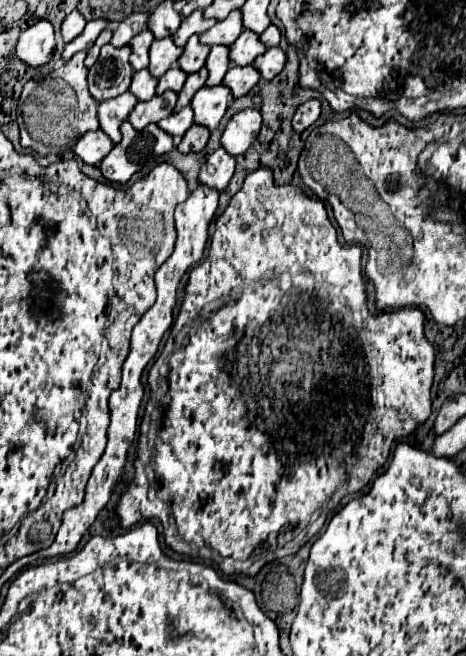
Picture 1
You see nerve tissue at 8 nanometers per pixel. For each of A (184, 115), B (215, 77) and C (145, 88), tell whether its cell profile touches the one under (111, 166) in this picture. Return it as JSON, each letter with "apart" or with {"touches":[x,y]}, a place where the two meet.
{"A":{"touches":[165,131]},"B":"apart","C":"apart"}

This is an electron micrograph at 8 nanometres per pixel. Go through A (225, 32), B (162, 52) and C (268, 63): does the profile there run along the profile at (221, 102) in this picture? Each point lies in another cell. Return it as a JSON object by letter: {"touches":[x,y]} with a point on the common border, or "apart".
{"A":"apart","B":"apart","C":"apart"}

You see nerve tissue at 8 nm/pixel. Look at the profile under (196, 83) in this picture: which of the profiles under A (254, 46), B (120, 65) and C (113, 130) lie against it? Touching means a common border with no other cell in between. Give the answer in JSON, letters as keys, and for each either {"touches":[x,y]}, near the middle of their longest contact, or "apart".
{"A":"apart","B":"apart","C":"apart"}

